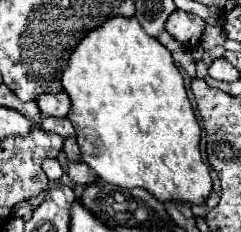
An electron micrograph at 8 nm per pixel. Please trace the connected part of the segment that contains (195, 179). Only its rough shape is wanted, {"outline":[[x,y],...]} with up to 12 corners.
{"outline":[[138,21],[62,71],[82,161],[122,189],[206,205],[200,125]]}

